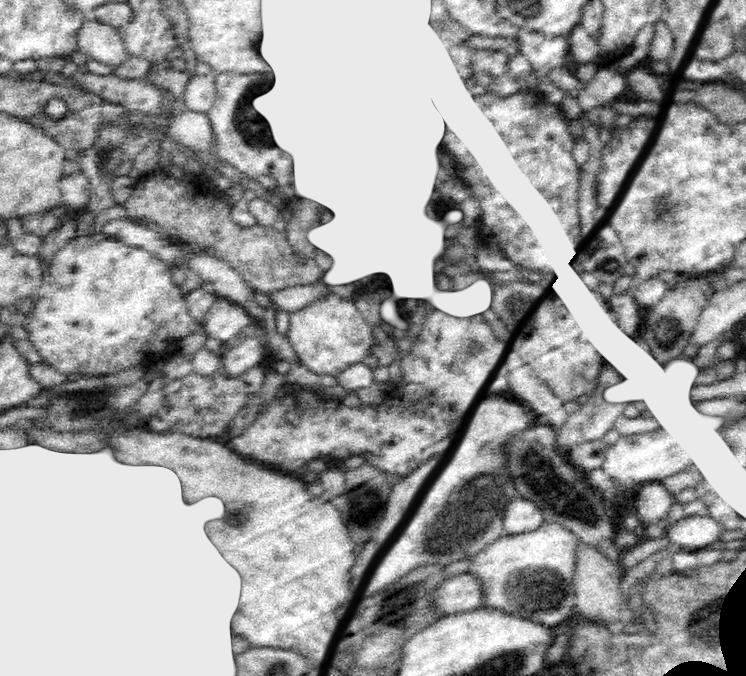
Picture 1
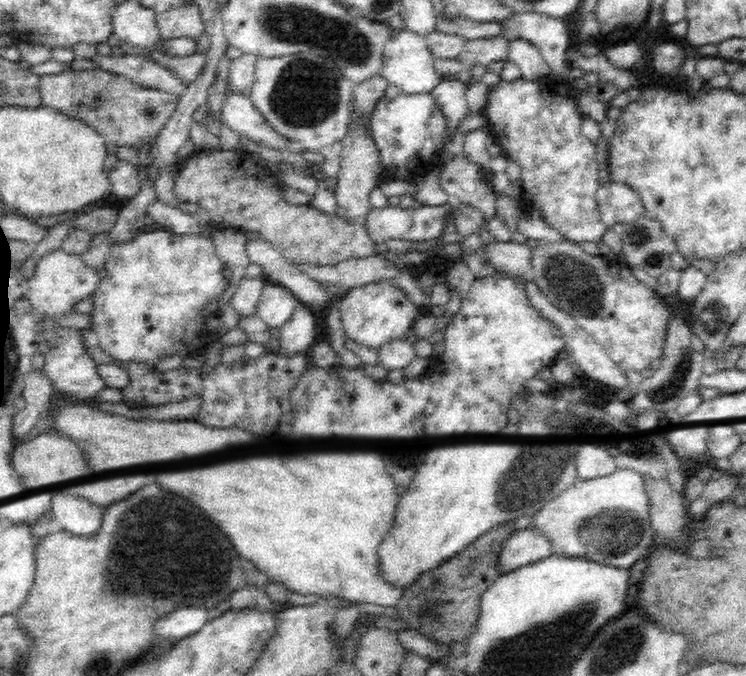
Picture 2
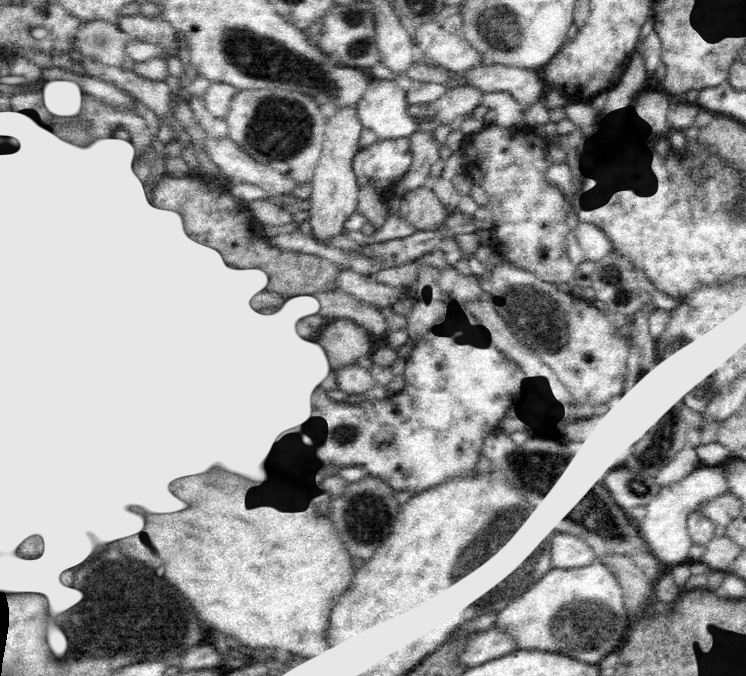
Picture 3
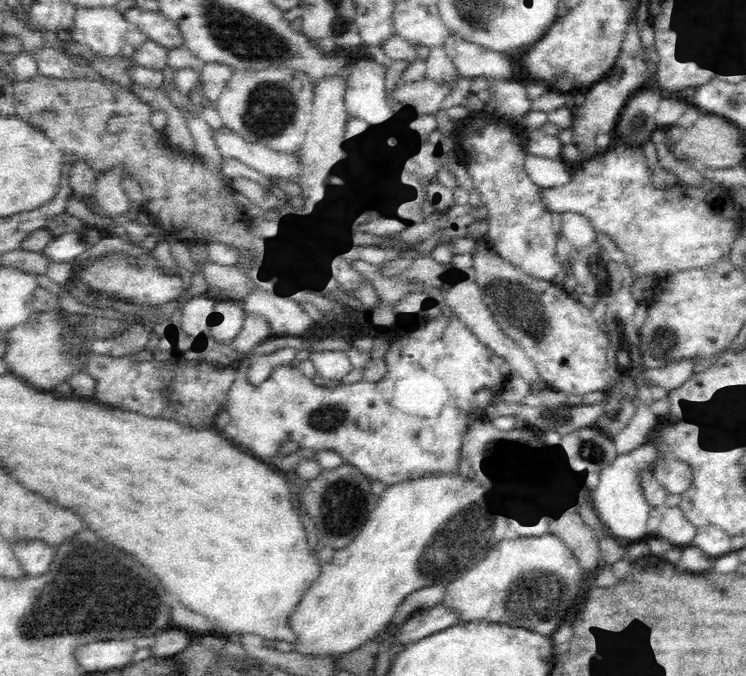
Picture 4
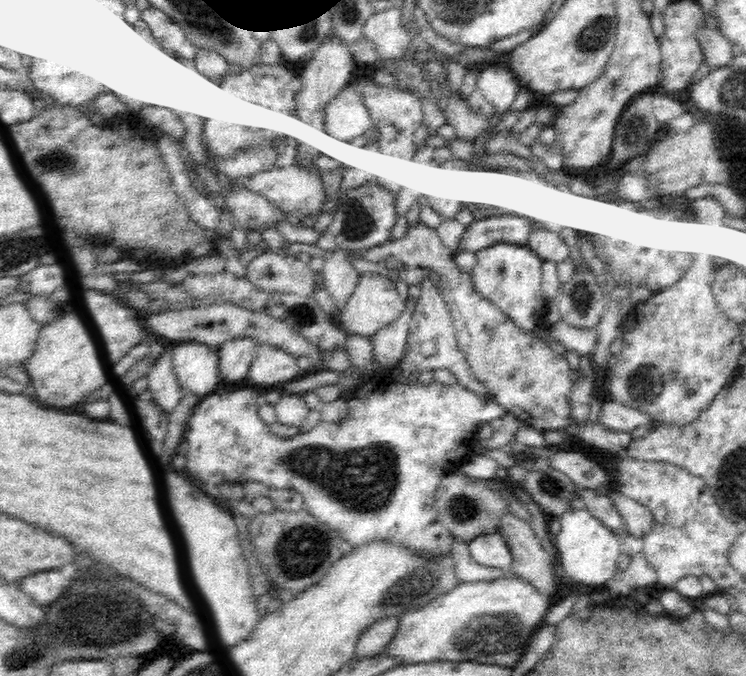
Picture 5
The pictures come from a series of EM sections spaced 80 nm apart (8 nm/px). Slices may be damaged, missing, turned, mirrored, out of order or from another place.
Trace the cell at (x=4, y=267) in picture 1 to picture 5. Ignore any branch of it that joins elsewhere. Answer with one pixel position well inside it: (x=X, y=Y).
(x=5, y=333)

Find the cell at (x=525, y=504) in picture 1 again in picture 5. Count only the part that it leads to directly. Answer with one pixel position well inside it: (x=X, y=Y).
(x=488, y=549)

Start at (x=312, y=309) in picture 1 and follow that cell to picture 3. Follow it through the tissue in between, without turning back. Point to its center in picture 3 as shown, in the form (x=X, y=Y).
(x=341, y=342)

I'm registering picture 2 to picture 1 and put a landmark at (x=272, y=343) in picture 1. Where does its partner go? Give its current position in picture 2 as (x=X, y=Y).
(x=321, y=327)

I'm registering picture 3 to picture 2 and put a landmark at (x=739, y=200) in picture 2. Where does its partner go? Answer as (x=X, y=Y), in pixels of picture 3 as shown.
(x=713, y=249)

